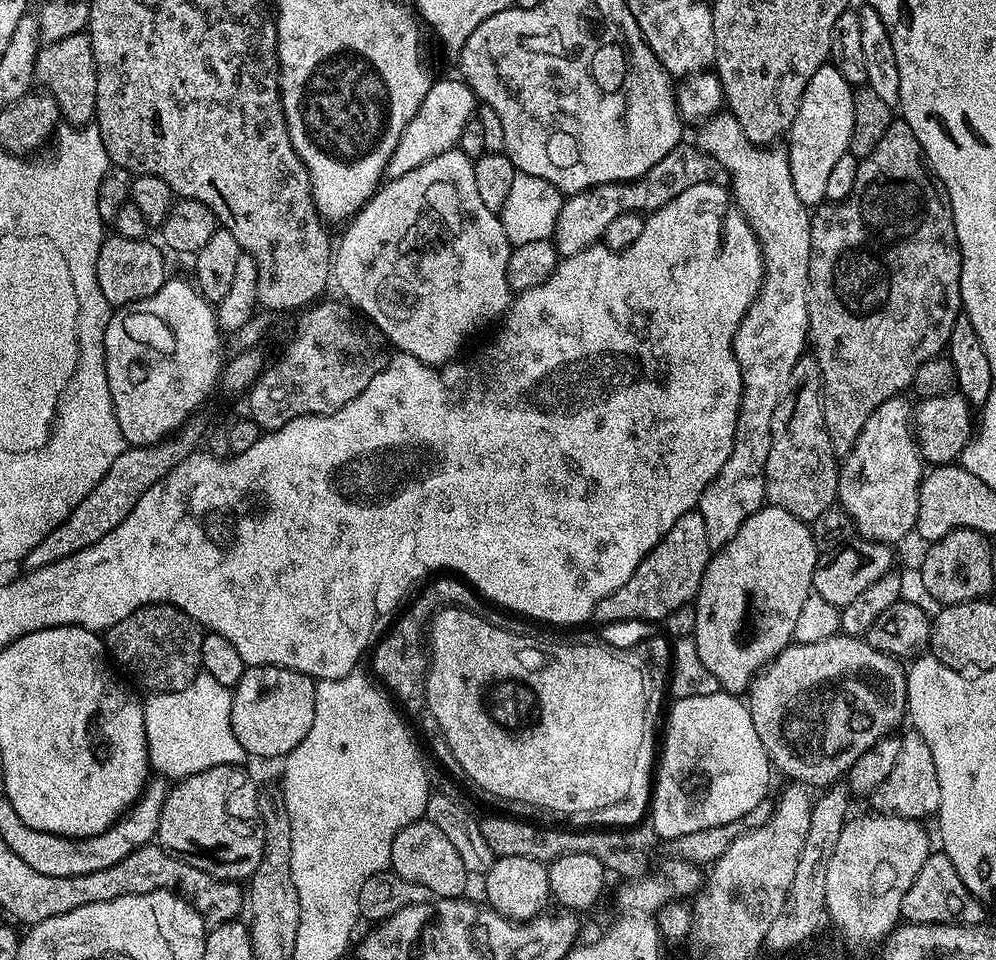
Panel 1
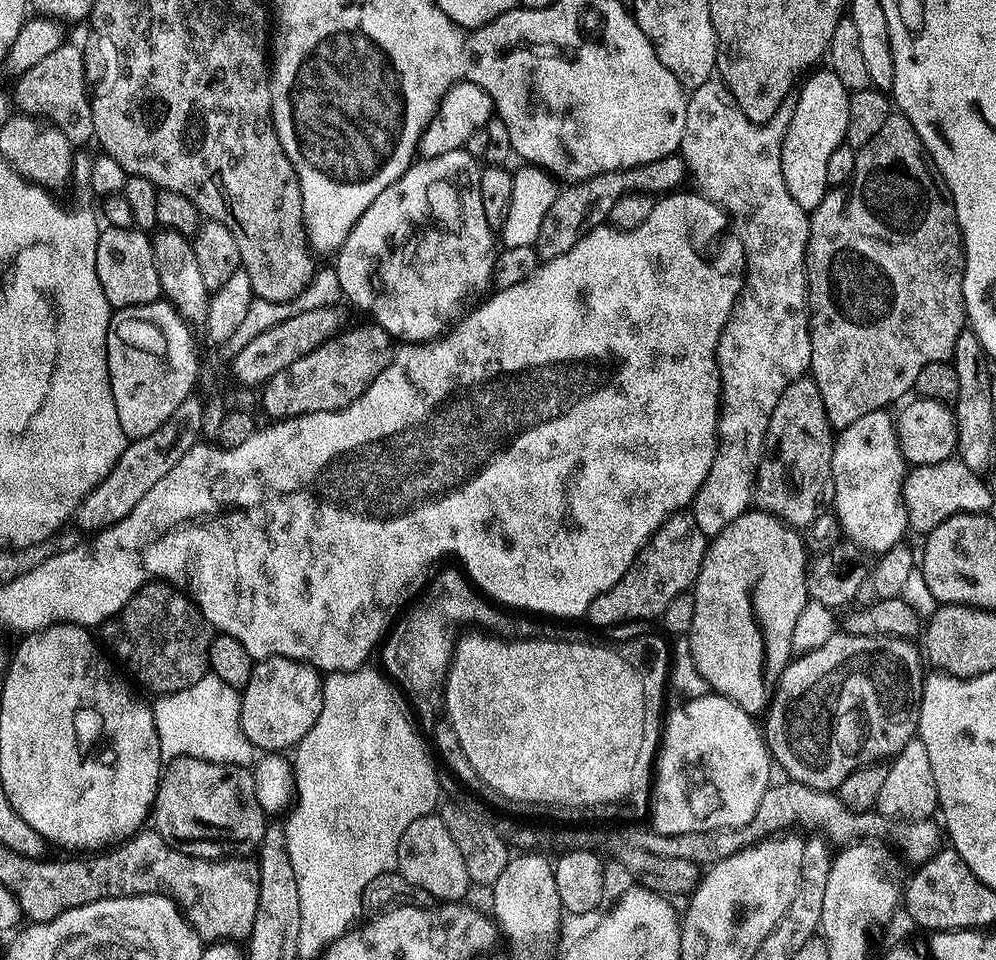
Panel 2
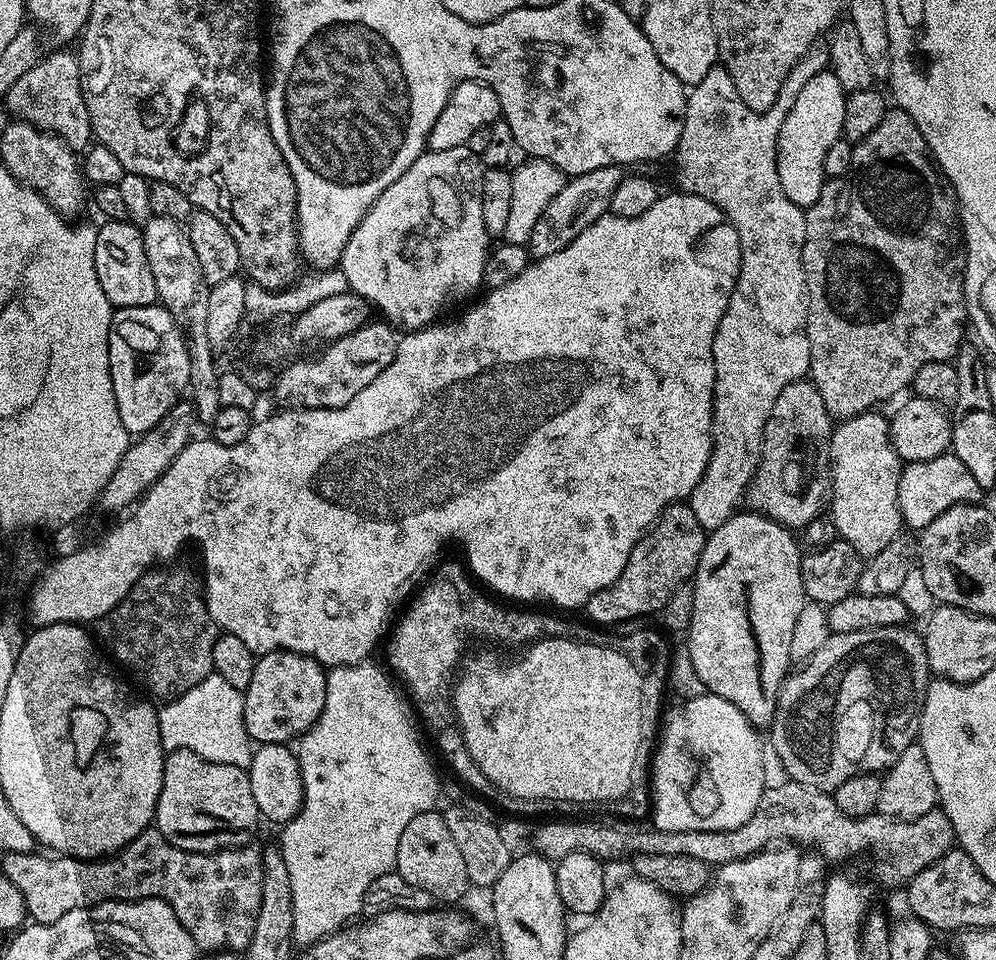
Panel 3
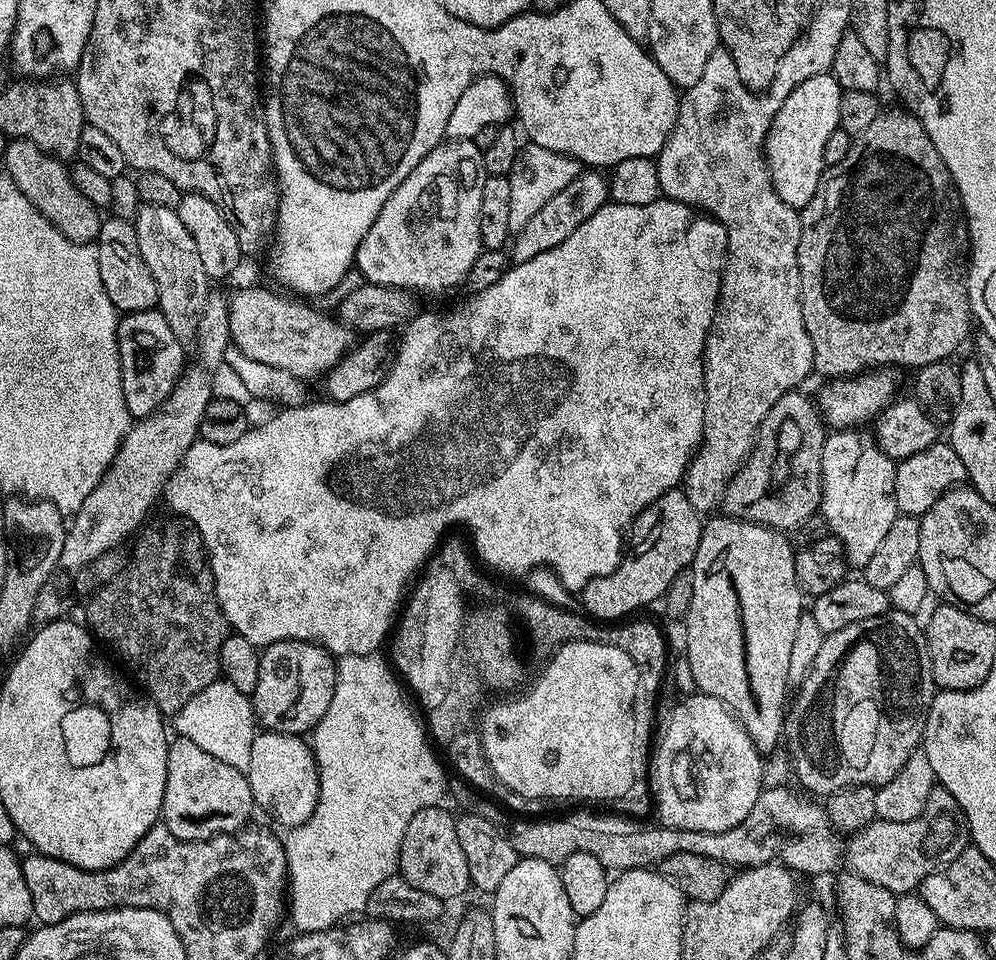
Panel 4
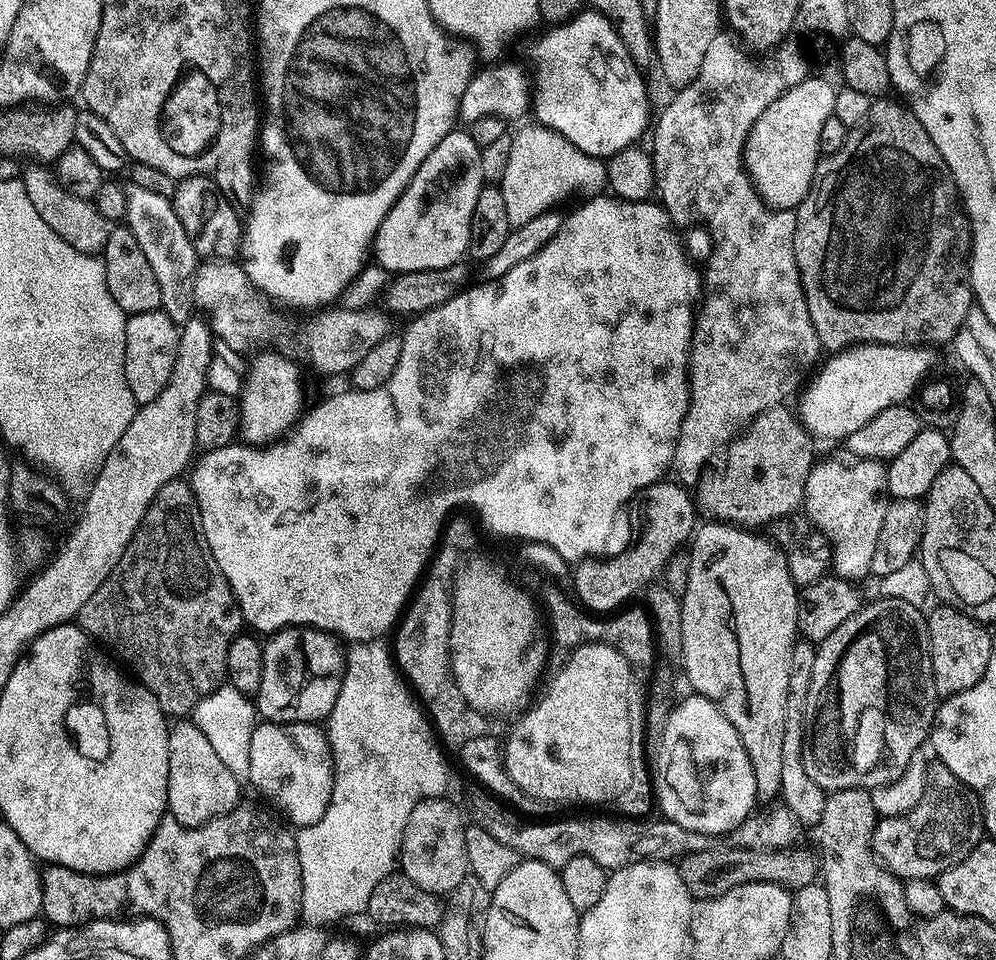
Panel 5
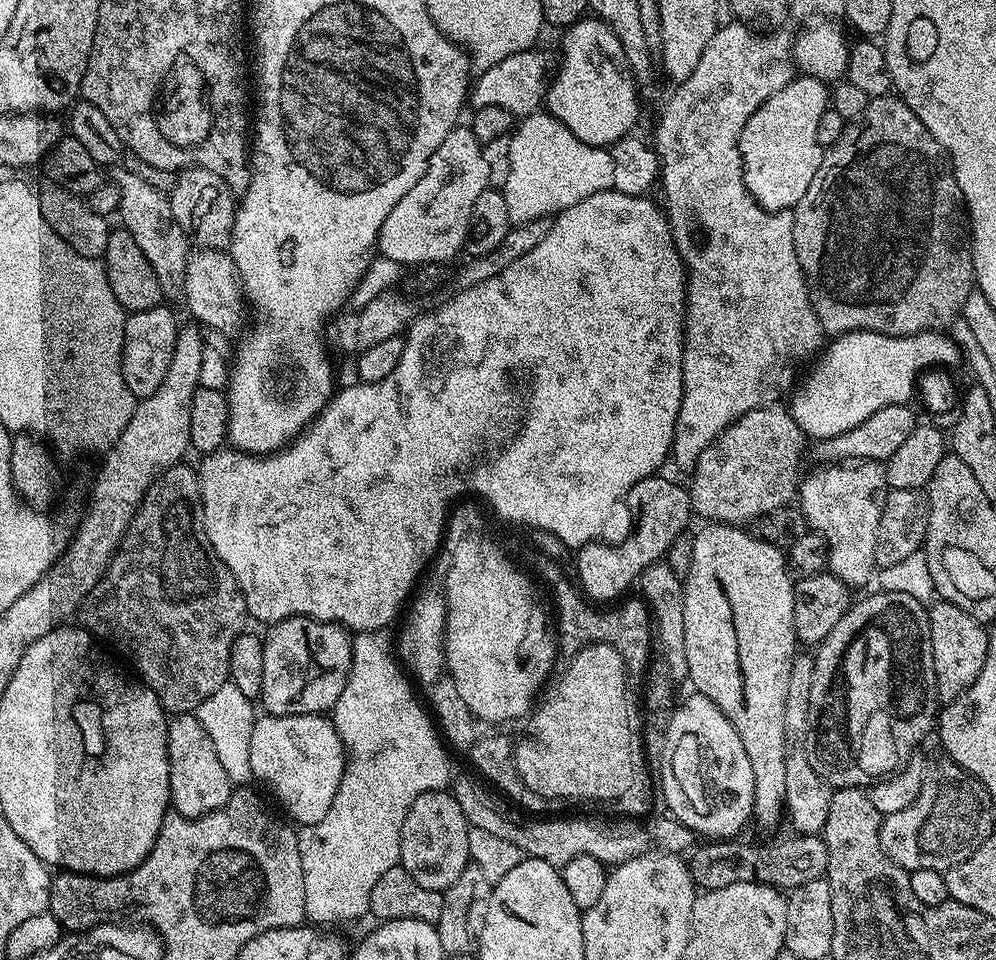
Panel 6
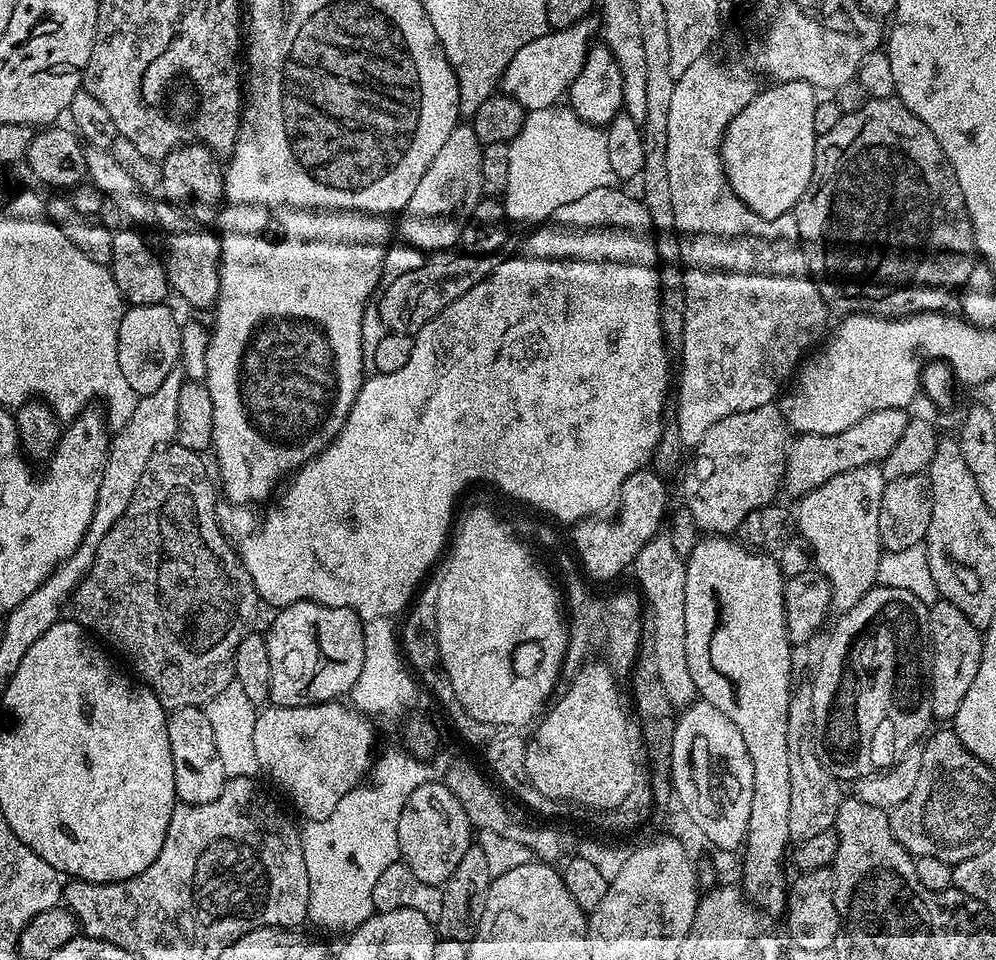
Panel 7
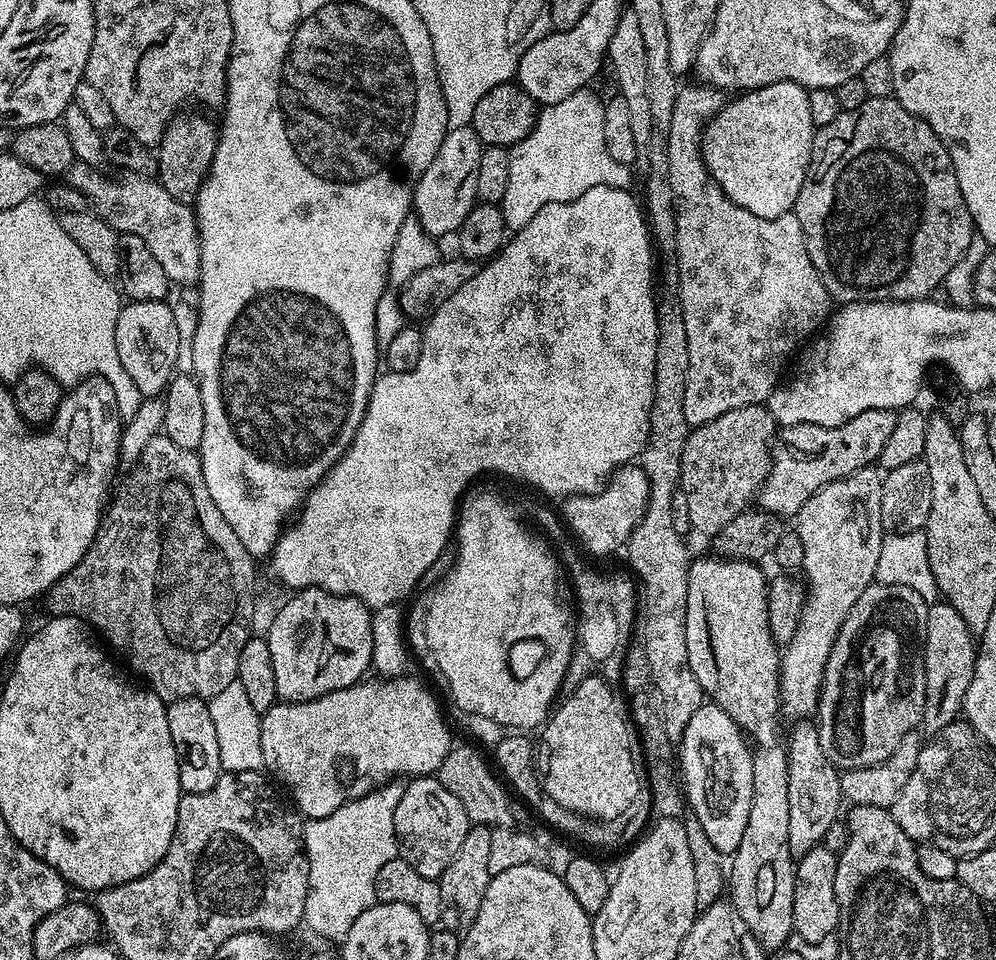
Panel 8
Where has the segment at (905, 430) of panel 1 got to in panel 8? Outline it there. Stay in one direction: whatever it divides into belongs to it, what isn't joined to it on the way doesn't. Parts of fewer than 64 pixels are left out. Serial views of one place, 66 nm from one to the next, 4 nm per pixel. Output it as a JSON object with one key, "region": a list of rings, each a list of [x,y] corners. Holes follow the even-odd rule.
{"region":[[[869,466],[861,472],[822,486],[822,490],[810,497],[806,506],[802,506],[802,510],[794,517],[794,531],[801,539],[803,549],[802,576],[808,579],[808,584],[806,583],[806,599],[800,608],[800,621],[794,630],[794,638],[783,649],[780,657],[780,703],[785,717],[808,718],[819,709],[822,678],[830,650],[838,638],[838,630],[842,630],[842,622],[846,622],[846,614],[850,614],[854,602],[862,598],[862,594],[876,579],[878,558],[886,535],[882,526],[883,489],[881,473]]]}

